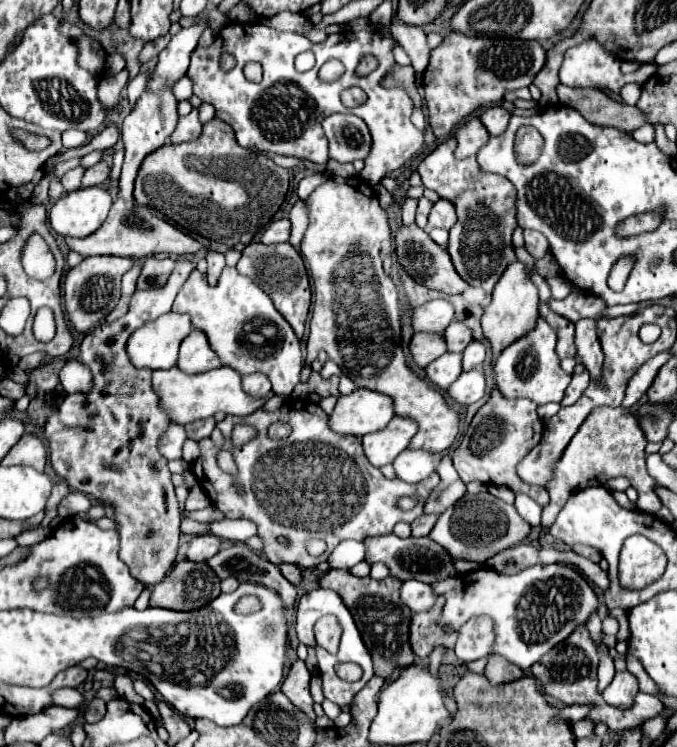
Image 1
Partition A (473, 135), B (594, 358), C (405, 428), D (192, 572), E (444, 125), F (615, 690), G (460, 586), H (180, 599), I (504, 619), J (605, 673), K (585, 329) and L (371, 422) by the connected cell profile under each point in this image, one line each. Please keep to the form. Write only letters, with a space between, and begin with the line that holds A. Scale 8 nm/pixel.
A
B K
C
D H
E
F
G I
J
L

